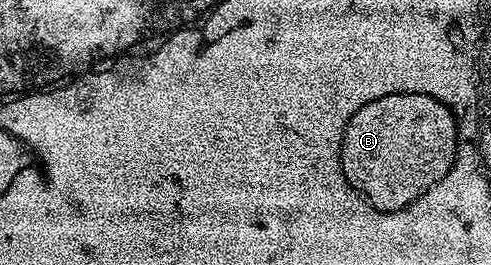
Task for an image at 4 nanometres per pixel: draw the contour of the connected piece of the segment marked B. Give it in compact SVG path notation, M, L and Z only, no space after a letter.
M391 94L358 109L343 134L340 160L349 185L379 212L396 212L413 203L449 172L456 156L456 119L448 107L426 94Z

